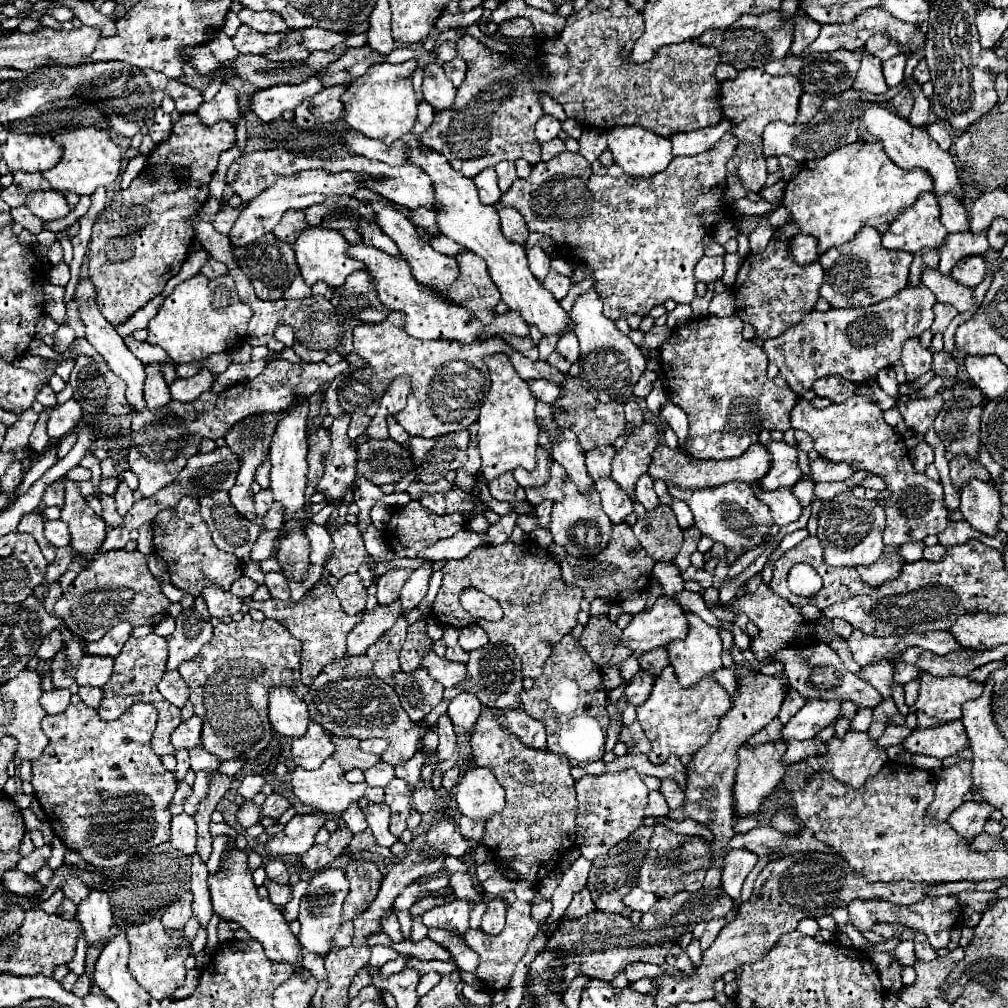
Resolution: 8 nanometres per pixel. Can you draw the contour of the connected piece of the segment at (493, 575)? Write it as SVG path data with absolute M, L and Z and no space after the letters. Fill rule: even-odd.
M526 539L518 545L508 541L498 547L476 547L464 559L446 561L442 573L444 579L432 605L432 615L442 625L460 627L468 623L480 623L482 629L486 629L490 643L512 645L522 661L522 677L538 679L544 671L544 661L552 653L552 647L576 625L582 589L566 585L560 577L560 565L550 557L546 549L538 547L532 539ZM466 585L474 585L496 599L504 609L502 621L490 623L470 617L458 601L458 595Z

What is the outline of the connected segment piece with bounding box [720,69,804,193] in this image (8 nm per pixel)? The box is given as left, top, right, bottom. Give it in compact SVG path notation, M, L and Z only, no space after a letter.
M744 69L740 75L732 81L720 83L720 107L726 119L734 121L734 127L730 129L738 139L738 149L734 157L728 161L728 173L736 173L742 179L742 185L748 191L758 193L758 189L766 183L768 171L766 161L762 159L760 147L762 147L762 133L764 127L772 121L784 121L784 123L796 123L798 103L802 97L802 83L792 77L770 77L764 69Z

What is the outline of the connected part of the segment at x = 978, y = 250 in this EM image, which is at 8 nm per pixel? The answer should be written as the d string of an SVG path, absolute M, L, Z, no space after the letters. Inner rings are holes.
M952 233L946 237L942 249L940 249L940 267L938 271L942 275L950 275L952 267L970 257L970 255L984 255L988 249L986 233Z

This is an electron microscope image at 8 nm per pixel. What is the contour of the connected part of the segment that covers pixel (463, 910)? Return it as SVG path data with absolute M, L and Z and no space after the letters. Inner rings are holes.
M456 899L452 903L434 907L424 913L424 925L426 927L440 927L440 929L456 929L464 933L468 931L468 921L470 921L470 907L466 899Z

